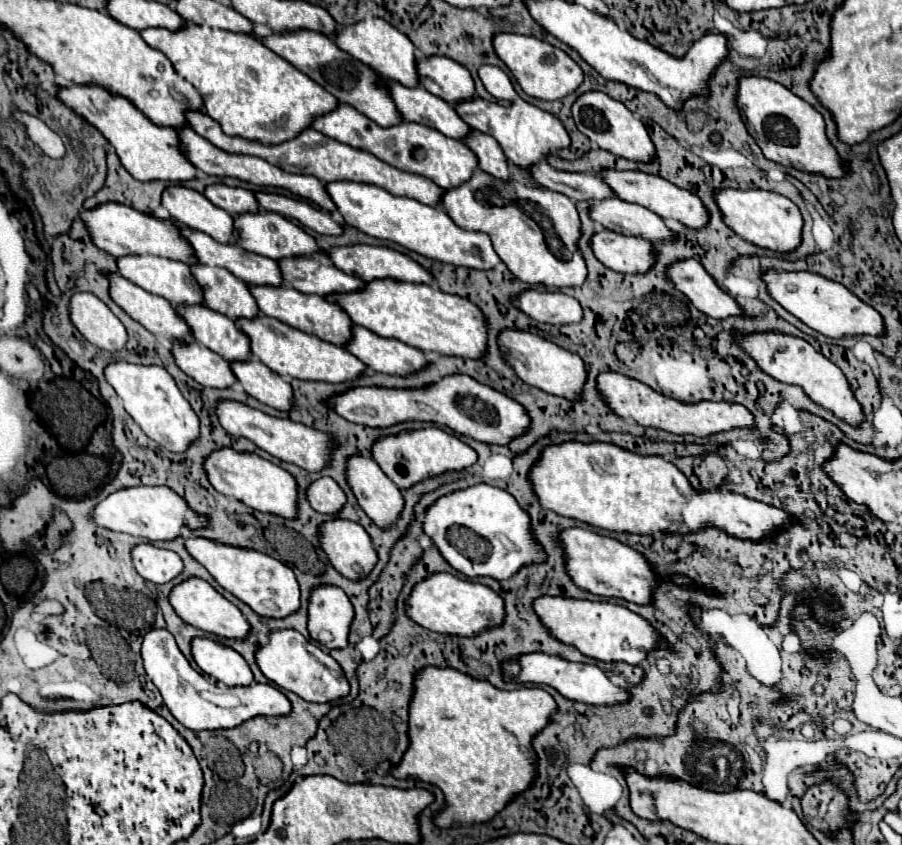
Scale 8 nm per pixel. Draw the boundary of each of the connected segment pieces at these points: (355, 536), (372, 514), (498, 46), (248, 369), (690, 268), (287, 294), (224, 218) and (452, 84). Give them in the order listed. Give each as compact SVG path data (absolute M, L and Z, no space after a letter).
M331 518L317 526L321 550L333 568L345 578L357 580L369 574L377 554L363 526L345 518Z
M353 454L347 458L347 484L359 506L381 528L391 526L403 506L399 488L383 474L373 458Z
M499 32L493 36L493 48L527 96L539 100L557 100L571 94L583 82L583 70L569 54L543 40L537 40L535 36Z
M245 360L245 362L231 362L231 370L235 378L241 382L247 394L257 398L259 402L279 408L279 410L289 410L291 408L291 386L289 382L261 364L259 360Z
M695 258L675 260L667 266L667 276L673 280L673 286L703 314L717 320L741 314L737 302L715 284L715 280Z
M247 284L247 288L249 288L249 292L253 292L253 298L257 300L257 306L261 308L263 314L267 314L271 318L277 318L283 324L289 324L289 326L293 326L297 330L315 334L321 340L327 340L327 342L337 344L337 346L345 346L345 342L349 340L351 326L353 326L351 318L337 304L327 302L323 296L303 294L303 292L297 292L295 288L289 288L289 286L281 286L281 288L257 288L257 286Z
M167 186L161 204L169 210L171 218L191 230L205 232L217 242L229 242L233 234L233 218L207 200L201 192L187 186Z
M447 56L417 58L417 76L425 90L449 104L469 100L475 94L469 70Z

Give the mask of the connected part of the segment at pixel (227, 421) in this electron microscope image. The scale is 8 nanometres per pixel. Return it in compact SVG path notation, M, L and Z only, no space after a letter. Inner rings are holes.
M219 400L215 414L221 422L221 426L233 434L233 436L243 436L249 438L251 442L255 442L261 450L269 452L271 456L283 460L283 462L291 462L297 464L303 470L321 470L327 464L329 458L329 450L331 450L331 438L319 430L313 430L305 424L293 422L289 418L275 418L269 416L257 408L249 408L247 404L241 404L237 400Z

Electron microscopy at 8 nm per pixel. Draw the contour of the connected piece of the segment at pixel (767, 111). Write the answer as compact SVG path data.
M741 76L737 80L737 108L743 120L749 122L747 130L753 134L767 160L787 168L823 174L827 178L839 178L845 174L835 148L825 136L823 116L785 86L761 76Z

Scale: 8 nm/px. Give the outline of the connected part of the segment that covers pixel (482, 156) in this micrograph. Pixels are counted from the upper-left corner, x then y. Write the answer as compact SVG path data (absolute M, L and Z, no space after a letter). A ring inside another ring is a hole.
M473 130L473 136L465 136L465 140L461 140L461 142L477 156L481 170L485 170L487 174L491 174L495 178L509 180L507 158L493 136Z

